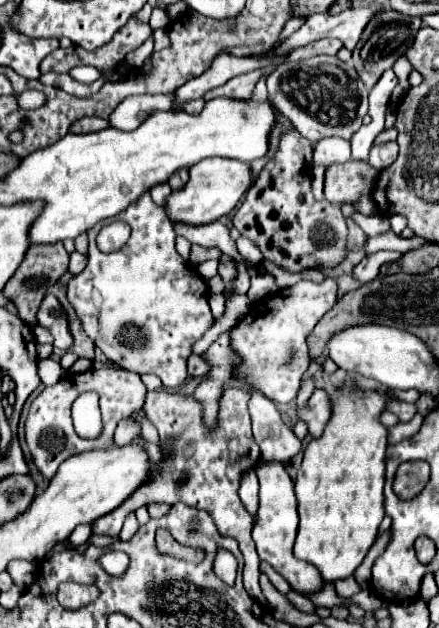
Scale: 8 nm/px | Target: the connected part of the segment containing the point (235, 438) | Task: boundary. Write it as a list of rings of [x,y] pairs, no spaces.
[[[228,387],[224,389],[220,397],[220,413],[218,423],[210,431],[202,423],[202,405],[194,397],[186,397],[180,393],[168,393],[168,391],[150,391],[146,395],[144,411],[152,425],[158,429],[162,451],[166,455],[164,459],[164,471],[154,473],[150,483],[140,487],[128,501],[124,501],[118,509],[112,513],[96,519],[94,533],[96,535],[118,535],[120,533],[124,517],[130,511],[136,511],[142,505],[150,503],[166,503],[174,505],[178,501],[204,509],[212,515],[220,535],[232,537],[238,541],[240,551],[244,555],[244,587],[248,595],[252,595],[254,601],[262,609],[266,609],[266,599],[262,595],[262,589],[258,585],[260,569],[258,569],[258,553],[252,541],[252,523],[254,517],[244,509],[238,487],[240,487],[240,475],[246,469],[252,469],[260,459],[260,449],[252,437],[252,425],[250,425],[250,413],[248,413],[248,399],[250,395],[242,389]]]

